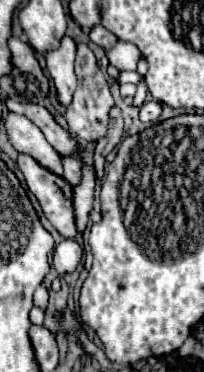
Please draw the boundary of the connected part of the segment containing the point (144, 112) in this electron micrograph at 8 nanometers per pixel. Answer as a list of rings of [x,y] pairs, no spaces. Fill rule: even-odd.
[[[151,100],[151,102],[145,102],[145,104],[141,106],[141,114],[139,114],[139,116],[141,116],[141,122],[153,124],[153,122],[157,122],[157,120],[159,120],[161,112],[163,112],[163,106],[161,106],[159,102]]]

